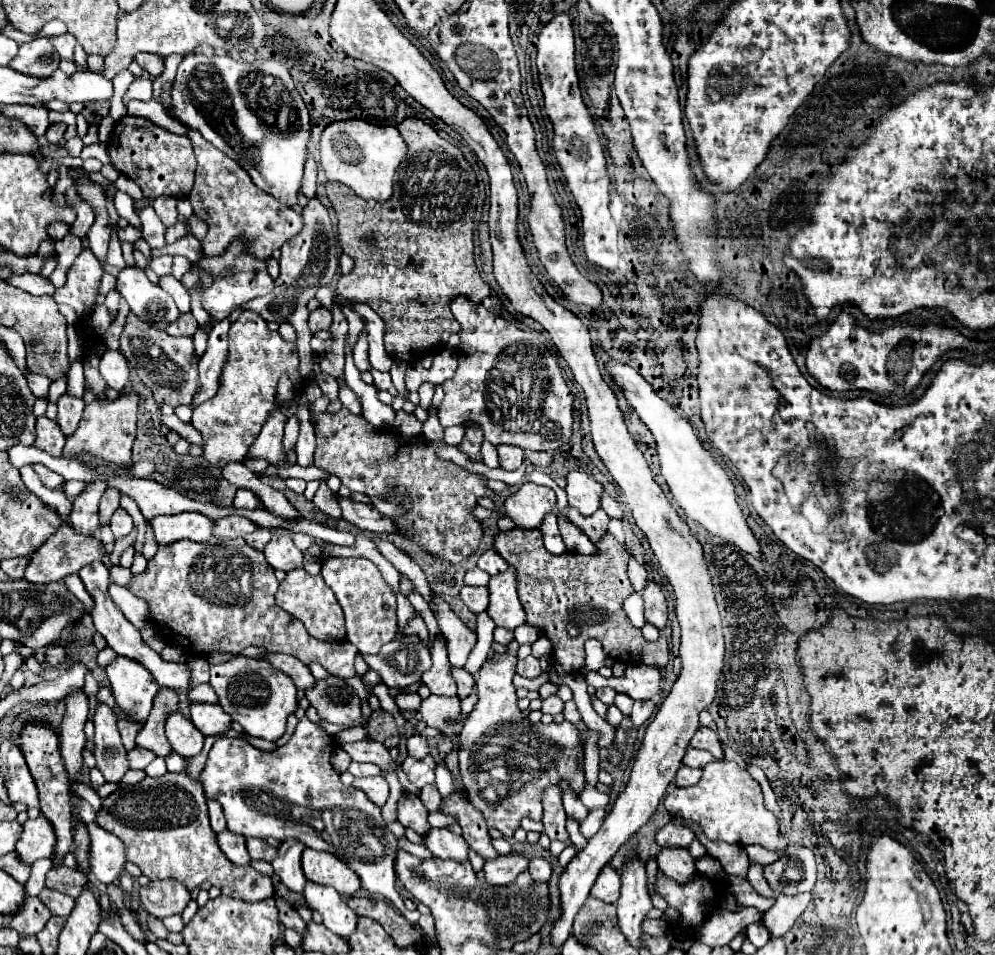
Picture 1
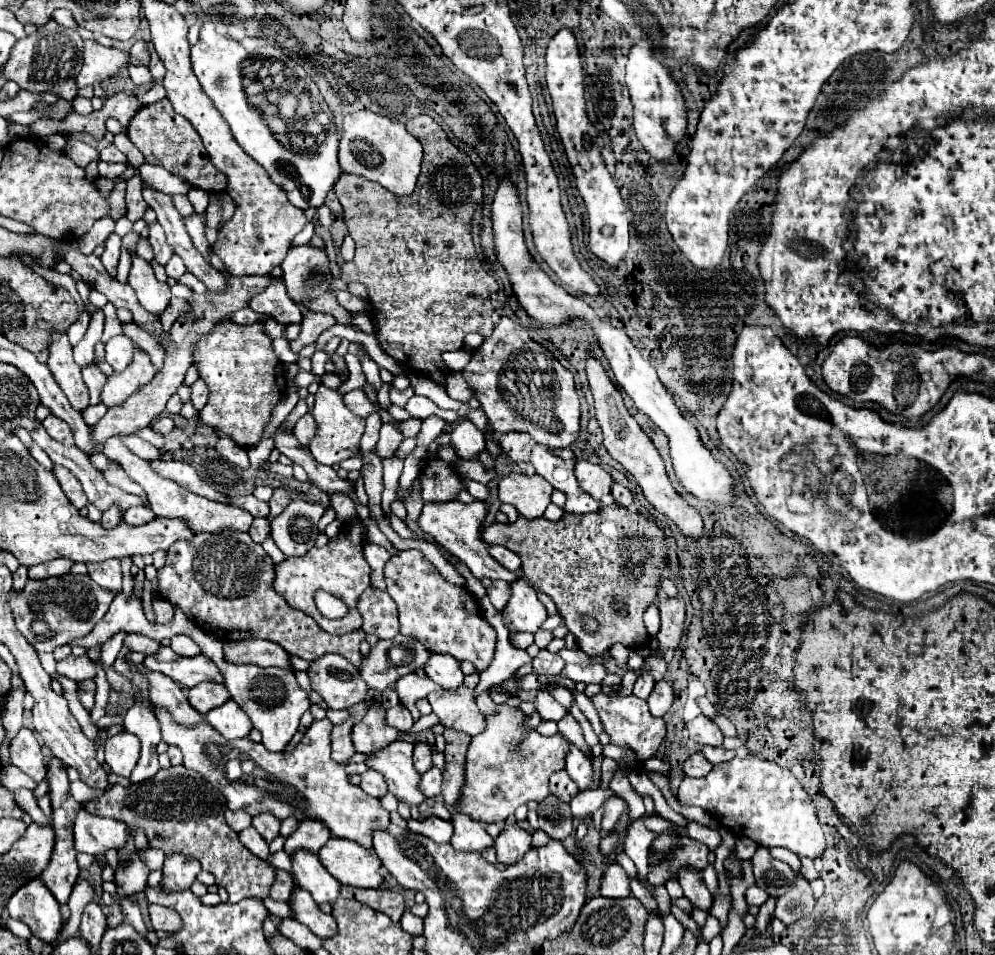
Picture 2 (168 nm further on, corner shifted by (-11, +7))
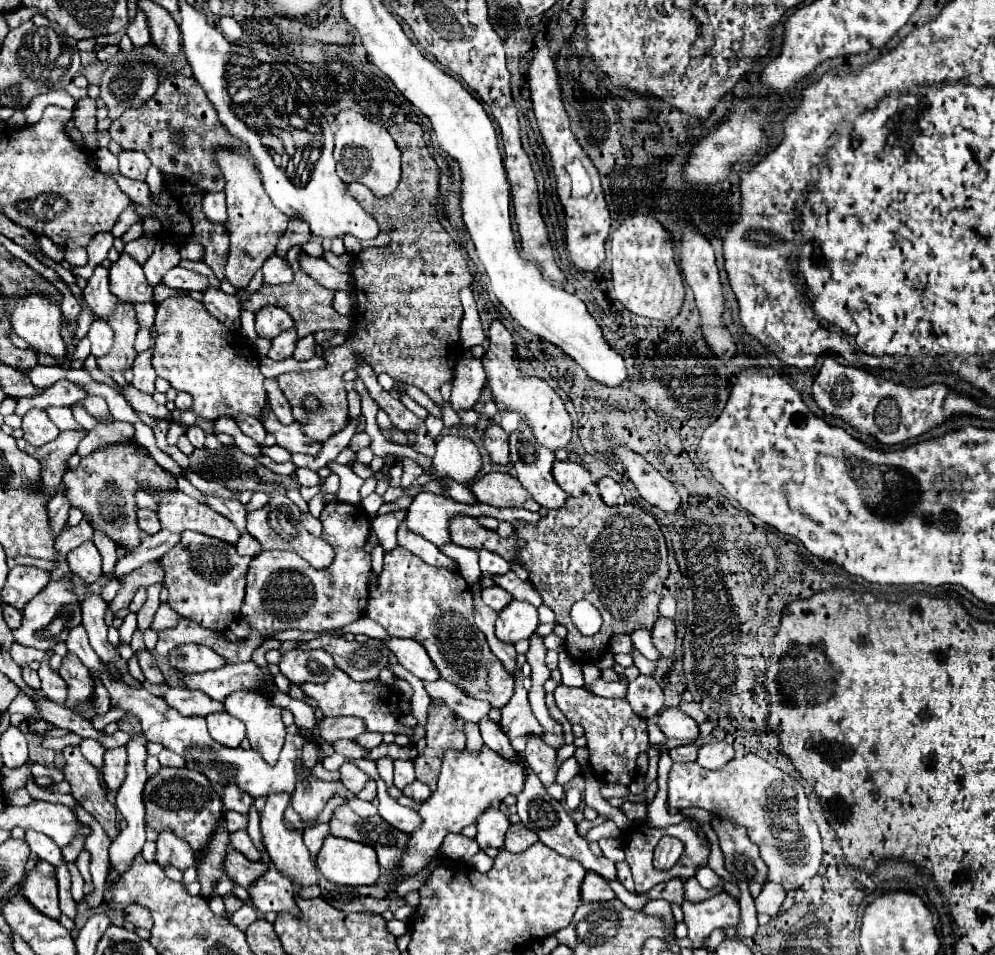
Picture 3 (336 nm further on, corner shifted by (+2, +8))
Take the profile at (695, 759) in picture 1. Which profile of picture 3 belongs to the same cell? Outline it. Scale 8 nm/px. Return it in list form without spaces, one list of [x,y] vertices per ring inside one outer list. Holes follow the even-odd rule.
[[[719,741],[719,743],[709,743],[709,745],[701,745],[699,747],[699,757],[697,763],[705,769],[721,769],[725,763],[729,763],[735,757],[735,749],[733,745],[729,745],[727,741]]]

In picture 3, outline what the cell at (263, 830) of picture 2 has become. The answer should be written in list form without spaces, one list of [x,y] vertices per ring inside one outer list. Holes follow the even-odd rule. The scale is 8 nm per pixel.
[[[225,785],[225,789],[221,789],[221,799],[225,809],[229,811],[237,811],[247,815],[249,807],[253,805],[251,797],[245,797],[245,793],[241,793],[241,789],[233,789],[233,785]]]

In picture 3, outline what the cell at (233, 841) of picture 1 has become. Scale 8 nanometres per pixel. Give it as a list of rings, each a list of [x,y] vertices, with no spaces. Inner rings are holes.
[[[245,831],[233,833],[233,835],[231,835],[231,845],[233,845],[237,851],[241,851],[249,861],[259,861],[259,859],[261,859],[257,847],[253,845],[251,837],[249,837]]]

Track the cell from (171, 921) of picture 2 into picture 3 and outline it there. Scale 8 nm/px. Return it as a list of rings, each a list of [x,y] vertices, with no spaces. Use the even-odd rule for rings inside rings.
[[[129,905],[129,907],[125,907],[125,919],[129,923],[133,923],[135,927],[141,927],[141,929],[151,929],[151,925],[153,925],[149,909],[145,909],[141,905]]]

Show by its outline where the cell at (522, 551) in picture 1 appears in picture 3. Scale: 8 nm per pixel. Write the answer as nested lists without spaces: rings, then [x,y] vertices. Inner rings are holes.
[[[583,493],[583,495],[571,495],[561,509],[549,511],[537,525],[525,525],[525,523],[515,523],[515,535],[513,537],[499,537],[495,531],[489,531],[477,523],[473,517],[453,517],[449,523],[449,537],[455,545],[469,547],[469,549],[489,549],[491,553],[497,553],[505,557],[507,561],[515,559],[519,561],[527,571],[529,571],[529,581],[537,587],[543,603],[553,609],[557,623],[565,625],[569,635],[565,639],[565,649],[567,653],[577,659],[579,663],[595,663],[605,651],[613,635],[627,633],[631,635],[637,629],[651,629],[655,621],[659,619],[657,605],[663,597],[663,587],[665,579],[669,575],[669,565],[667,565],[667,545],[663,539],[663,533],[657,525],[657,521],[645,513],[643,509],[635,505],[615,505],[609,507],[601,501],[599,493]],[[519,539],[525,539],[527,545],[517,551]],[[587,599],[591,601],[599,611],[603,611],[603,625],[599,633],[585,637],[579,633],[577,627],[573,627],[573,621],[569,617],[571,605]]]

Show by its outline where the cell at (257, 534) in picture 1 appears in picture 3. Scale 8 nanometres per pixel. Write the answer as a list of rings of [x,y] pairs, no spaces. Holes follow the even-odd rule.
[[[245,533],[237,543],[237,553],[245,557],[257,557],[261,553],[261,545],[257,539],[253,539],[249,533]]]

